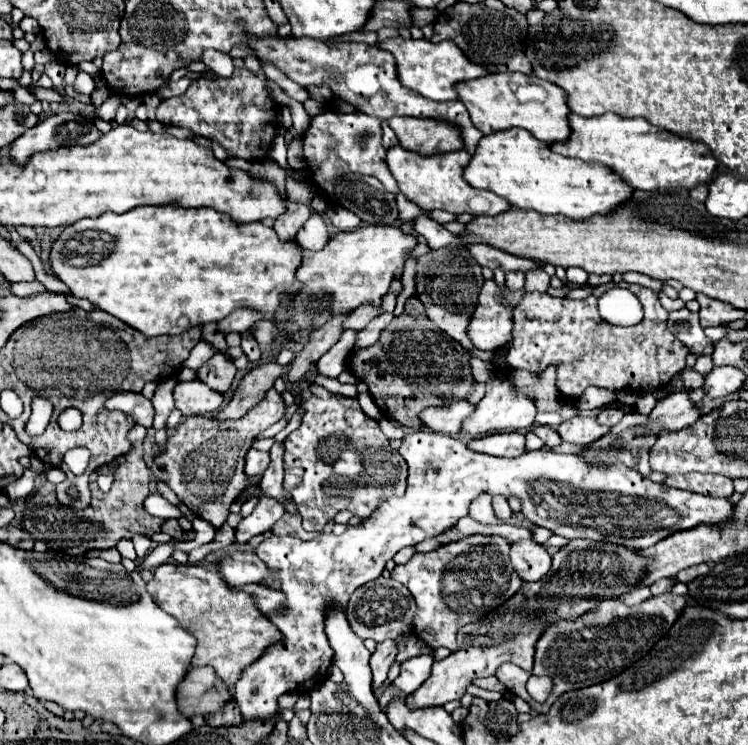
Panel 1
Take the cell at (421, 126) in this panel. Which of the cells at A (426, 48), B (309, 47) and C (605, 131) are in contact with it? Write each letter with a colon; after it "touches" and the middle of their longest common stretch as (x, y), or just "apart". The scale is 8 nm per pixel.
A: apart
B: touches (437, 119)
C: apart

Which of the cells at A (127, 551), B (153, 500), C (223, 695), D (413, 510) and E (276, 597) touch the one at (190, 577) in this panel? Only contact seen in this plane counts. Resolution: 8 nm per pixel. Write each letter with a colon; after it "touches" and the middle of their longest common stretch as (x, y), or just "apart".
A: apart
B: apart
C: touches (215, 673)
D: touches (264, 651)
E: touches (252, 600)

